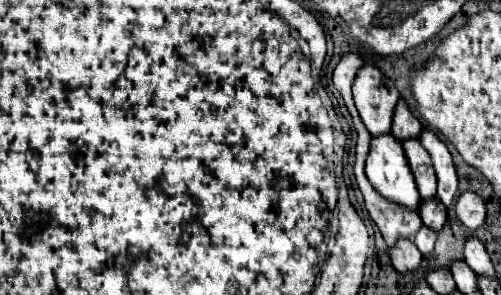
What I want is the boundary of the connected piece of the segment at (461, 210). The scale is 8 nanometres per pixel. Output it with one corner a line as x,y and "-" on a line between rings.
473,191
461,193
455,211
457,211
457,219
471,231
479,229
485,223
485,201

